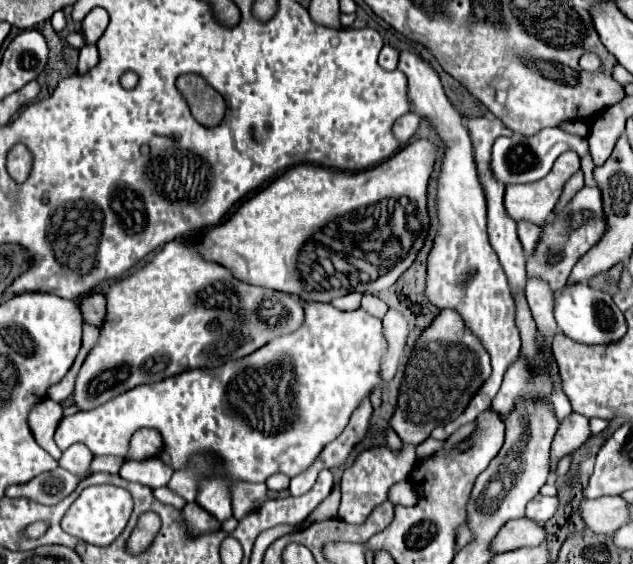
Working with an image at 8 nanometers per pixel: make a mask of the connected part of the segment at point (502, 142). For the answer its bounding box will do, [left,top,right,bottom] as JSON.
[491,128,589,184]

